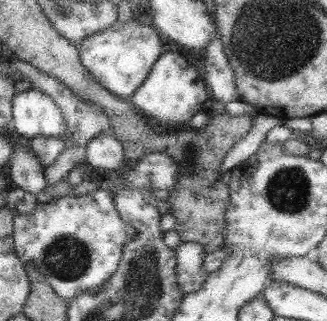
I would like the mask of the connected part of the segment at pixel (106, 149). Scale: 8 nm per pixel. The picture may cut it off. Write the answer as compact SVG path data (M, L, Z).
M112 131L102 133L88 141L84 165L94 167L96 171L104 171L104 175L108 175L108 171L118 171L118 169L124 169L124 173L126 173L132 167L132 165L128 165L126 157L124 157L122 143L112 135Z

